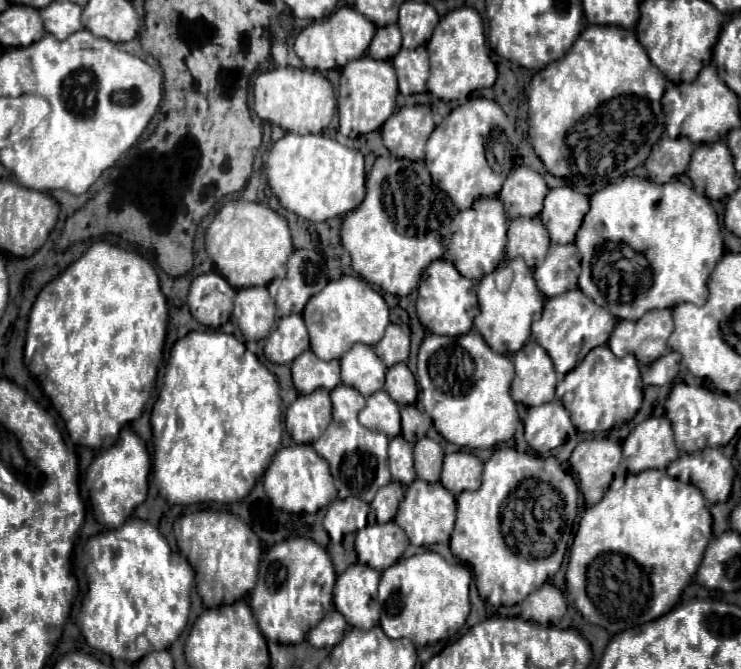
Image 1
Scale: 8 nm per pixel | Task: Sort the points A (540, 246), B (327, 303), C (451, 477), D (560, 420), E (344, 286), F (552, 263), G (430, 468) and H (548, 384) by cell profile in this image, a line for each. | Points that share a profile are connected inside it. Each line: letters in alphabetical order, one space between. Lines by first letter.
A
B E
C
D
F
G
H

